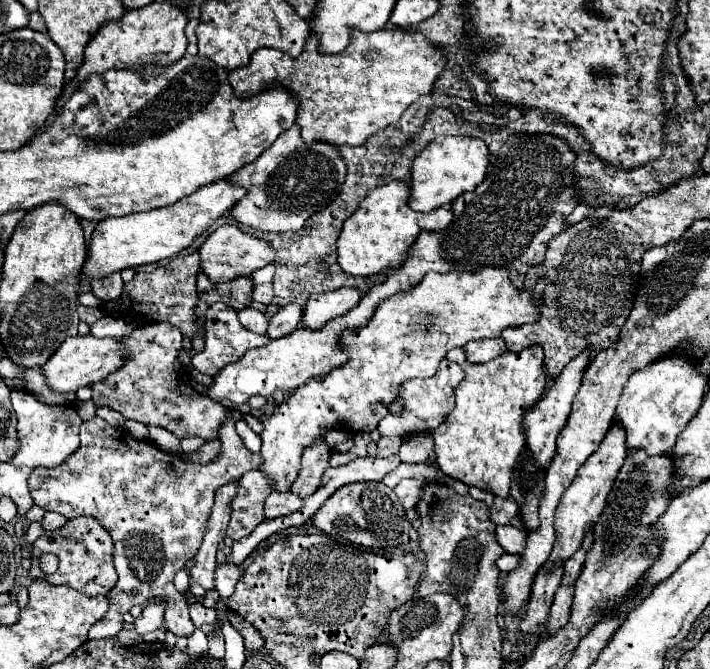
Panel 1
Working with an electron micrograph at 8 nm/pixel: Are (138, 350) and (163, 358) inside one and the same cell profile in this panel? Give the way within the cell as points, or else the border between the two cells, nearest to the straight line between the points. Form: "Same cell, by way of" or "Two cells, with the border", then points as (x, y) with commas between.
Same cell, by way of (141, 346)

